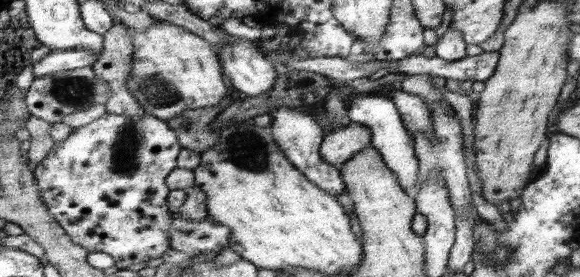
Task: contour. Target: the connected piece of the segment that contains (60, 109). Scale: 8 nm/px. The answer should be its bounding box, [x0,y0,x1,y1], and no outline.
[24,66,108,123]

